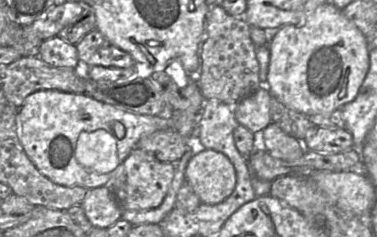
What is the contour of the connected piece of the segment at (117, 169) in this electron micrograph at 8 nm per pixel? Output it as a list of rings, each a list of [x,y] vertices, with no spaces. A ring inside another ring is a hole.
[[[40,90],[31,93],[18,108],[16,115],[18,138],[36,168],[56,184],[67,187],[80,186],[88,190],[105,186],[110,179],[120,175],[124,171],[125,159],[136,148],[139,140],[160,130],[172,130],[167,113],[160,116],[140,115],[98,102],[85,94],[58,90]],[[113,122],[120,122],[125,126],[126,134],[121,139],[110,134]]]

